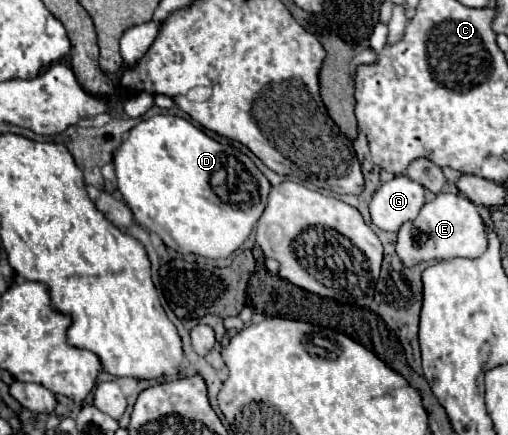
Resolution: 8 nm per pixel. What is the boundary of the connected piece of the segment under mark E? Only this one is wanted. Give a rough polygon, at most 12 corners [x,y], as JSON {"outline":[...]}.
{"outline":[[439,194],[397,232],[405,266],[485,250],[463,194]]}

